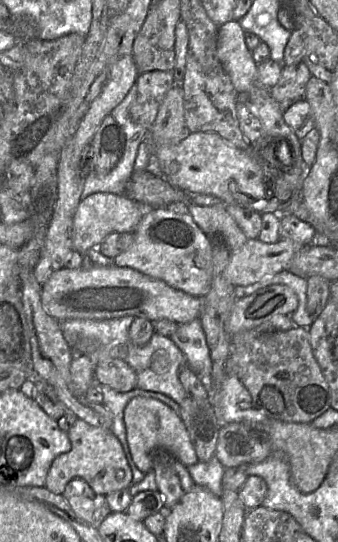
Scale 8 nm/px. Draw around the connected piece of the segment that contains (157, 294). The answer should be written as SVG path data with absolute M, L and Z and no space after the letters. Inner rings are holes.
M113 263L107 266L55 271L41 288L44 311L59 322L70 319L104 320L119 317L143 317L151 322L170 320L186 324L200 317L202 299L170 287L164 281L129 267Z

